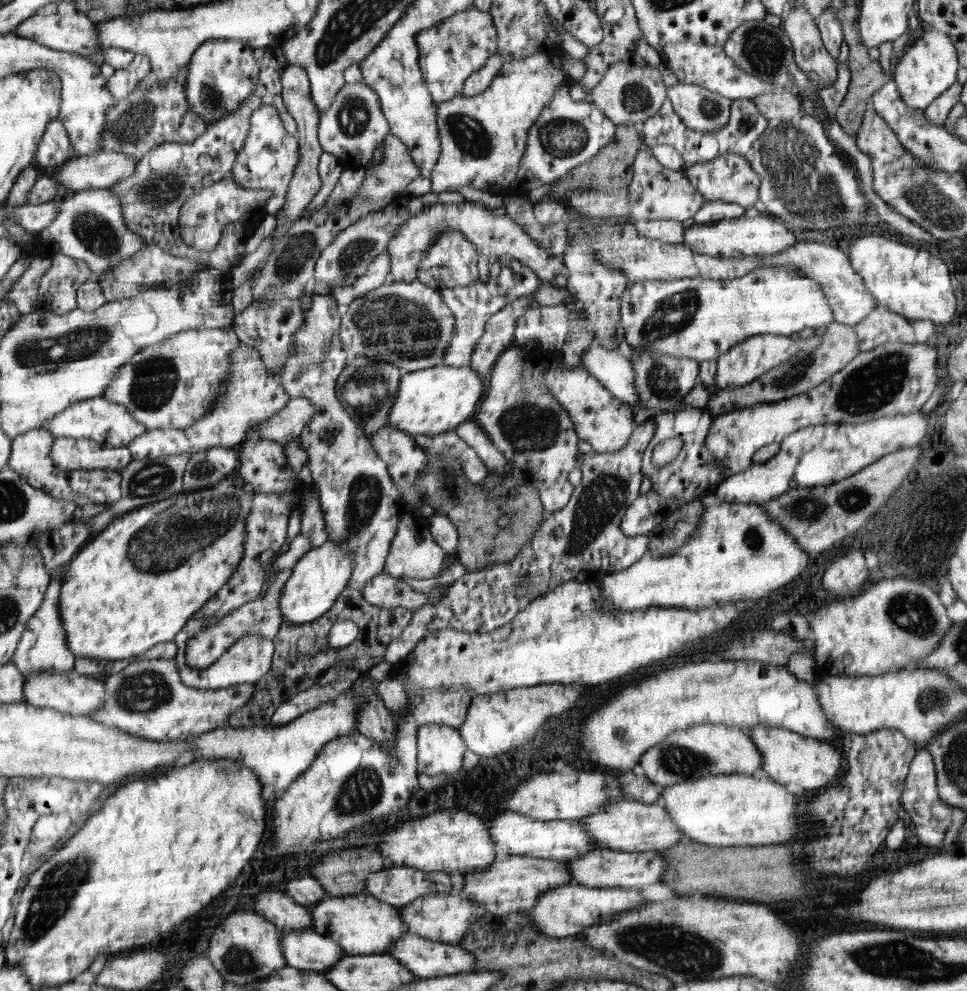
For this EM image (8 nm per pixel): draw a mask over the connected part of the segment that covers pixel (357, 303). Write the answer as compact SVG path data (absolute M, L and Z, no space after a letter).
M418 278L412 282L391 282L362 294L352 300L348 306L342 309L338 336L342 342L342 348L348 354L346 365L360 359L366 362L366 358L372 356L374 362L394 366L406 375L415 371L433 368L442 364L445 360L446 348L450 346L450 340L455 332L455 315L443 300L439 289L428 288Z

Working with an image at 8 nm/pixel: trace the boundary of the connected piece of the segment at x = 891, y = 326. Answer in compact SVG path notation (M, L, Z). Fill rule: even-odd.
M877 305L853 326L860 351L869 351L887 342L916 343L913 323L884 305Z

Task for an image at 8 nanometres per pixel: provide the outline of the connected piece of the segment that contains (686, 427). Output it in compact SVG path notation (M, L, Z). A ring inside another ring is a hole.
M686 407L682 410L671 410L656 416L650 416L648 420L653 420L657 425L657 432L651 444L644 450L644 459L642 464L642 472L648 475L652 481L652 489L657 494L661 494L667 502L692 502L699 499L704 492L711 492L722 484L724 478L724 468L714 460L714 454L710 454L710 450L706 448L706 436L711 428L714 418L704 408ZM678 438L682 441L682 448L678 452L678 456L670 463L656 467L652 463L652 450L665 439Z

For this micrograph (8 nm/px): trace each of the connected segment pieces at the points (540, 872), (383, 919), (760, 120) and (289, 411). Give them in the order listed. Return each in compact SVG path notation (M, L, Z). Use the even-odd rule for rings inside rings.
M510 855L504 860L496 858L485 870L464 874L461 896L479 904L486 914L499 918L510 913L529 912L544 891L569 882L572 883L572 880L567 872L566 862L527 855Z
M368 892L335 897L324 895L317 904L307 908L311 916L311 929L332 938L342 946L346 955L382 955L396 939L408 932L400 920L399 910L377 900Z
M736 99L732 102L731 116L728 124L716 132L704 132L697 135L683 123L671 102L665 102L660 108L658 114L651 116L641 124L641 131L644 135L644 144L647 148L657 146L658 144L668 144L673 146L679 153L687 167L694 164L702 164L708 160L713 160L724 154L726 151L740 156L749 156L752 147L755 146L756 139L764 134L768 126L767 117L765 117L751 99Z
M290 399L287 407L279 414L271 416L270 419L257 424L259 438L263 440L272 440L283 447L291 445L293 441L299 438L306 430L311 418L315 415L315 409L310 405L307 399Z

